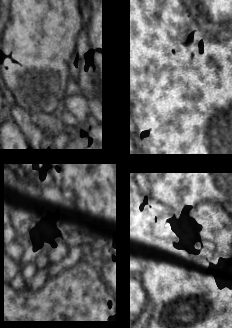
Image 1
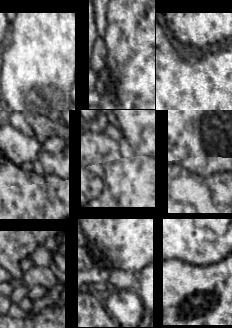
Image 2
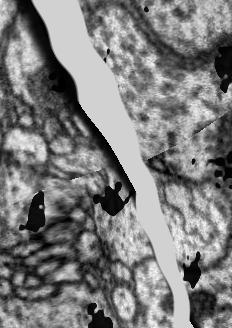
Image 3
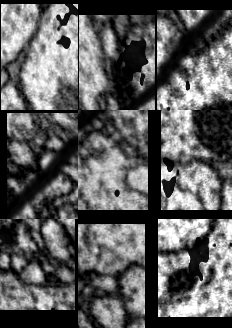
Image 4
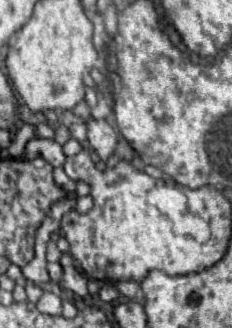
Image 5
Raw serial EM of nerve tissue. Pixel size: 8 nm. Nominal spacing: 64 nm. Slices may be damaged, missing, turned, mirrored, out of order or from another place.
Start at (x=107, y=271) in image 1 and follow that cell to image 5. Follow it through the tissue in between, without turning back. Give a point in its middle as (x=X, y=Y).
(x=132, y=319)

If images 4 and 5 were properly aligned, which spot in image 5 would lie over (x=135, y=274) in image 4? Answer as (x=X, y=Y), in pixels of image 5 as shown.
(x=153, y=277)

